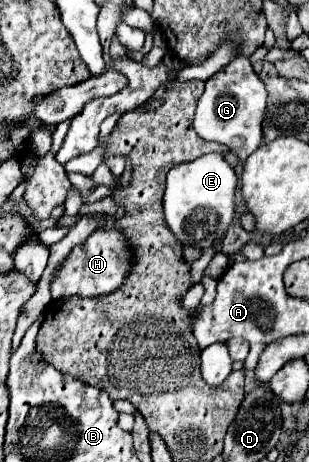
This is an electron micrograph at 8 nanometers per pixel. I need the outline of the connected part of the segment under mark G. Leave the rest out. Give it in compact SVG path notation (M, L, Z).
M234 58L228 66L206 80L206 90L198 100L194 130L204 140L216 140L228 146L242 162L262 144L262 122L266 118L266 98L262 78L254 72L248 58Z

